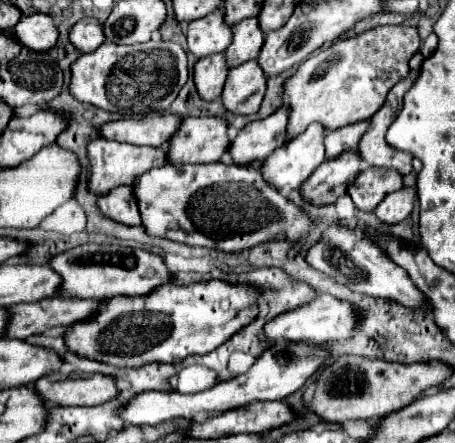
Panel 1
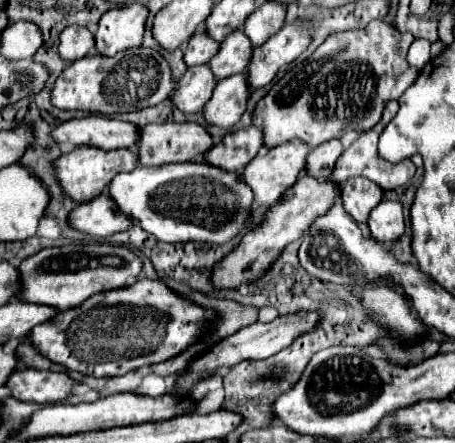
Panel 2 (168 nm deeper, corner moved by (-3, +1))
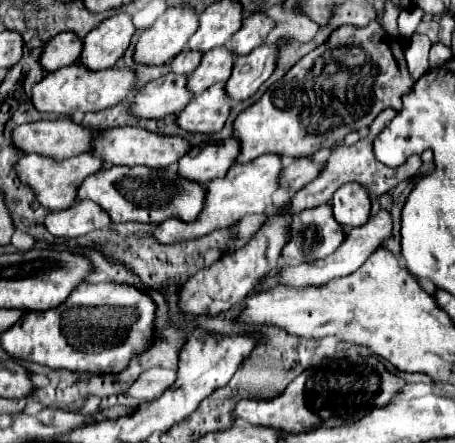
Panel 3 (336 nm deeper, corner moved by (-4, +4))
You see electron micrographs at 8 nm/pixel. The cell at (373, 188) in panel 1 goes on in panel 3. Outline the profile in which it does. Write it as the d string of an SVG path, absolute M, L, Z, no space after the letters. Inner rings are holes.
M344 184L334 194L334 220L342 228L358 228L370 218L370 198L360 184Z

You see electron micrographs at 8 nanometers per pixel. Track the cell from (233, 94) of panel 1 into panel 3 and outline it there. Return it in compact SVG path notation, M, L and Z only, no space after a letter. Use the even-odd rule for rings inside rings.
M214 84L208 92L192 98L192 102L176 116L178 128L192 134L216 134L222 130L232 100L224 92L224 84Z

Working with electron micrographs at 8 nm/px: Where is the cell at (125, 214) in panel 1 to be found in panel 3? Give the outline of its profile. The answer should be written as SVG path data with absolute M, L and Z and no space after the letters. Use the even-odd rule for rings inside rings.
M80 200L66 210L50 212L44 220L44 228L56 238L78 238L92 230L110 224L110 216L92 204L92 200Z

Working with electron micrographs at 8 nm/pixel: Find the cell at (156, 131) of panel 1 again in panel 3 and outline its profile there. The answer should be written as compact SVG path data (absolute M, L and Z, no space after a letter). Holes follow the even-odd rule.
M40 120L40 122L30 122L14 128L12 144L16 150L24 154L40 154L60 162L60 160L84 154L84 144L88 144L88 136L92 136L92 130L82 128L74 120Z

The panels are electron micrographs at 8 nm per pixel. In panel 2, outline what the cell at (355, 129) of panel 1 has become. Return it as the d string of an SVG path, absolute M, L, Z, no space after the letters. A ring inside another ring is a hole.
M331 139L331 141L315 147L307 157L305 173L315 175L317 179L327 179L333 173L335 163L341 153L343 153L343 145L339 139Z

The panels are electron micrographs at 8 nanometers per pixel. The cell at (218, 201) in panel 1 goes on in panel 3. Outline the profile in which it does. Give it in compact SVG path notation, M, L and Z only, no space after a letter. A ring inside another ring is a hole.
M110 166L100 168L96 174L88 176L78 192L76 200L90 198L96 202L112 222L142 222L142 224L160 224L168 216L180 216L180 220L192 222L204 204L204 188L200 184L192 184L176 176L176 172L154 170L154 168L124 168ZM182 184L182 186L178 186ZM180 188L180 190L178 190Z

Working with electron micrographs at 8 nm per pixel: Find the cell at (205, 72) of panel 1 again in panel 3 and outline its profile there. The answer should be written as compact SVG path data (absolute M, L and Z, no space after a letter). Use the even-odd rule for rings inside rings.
M166 74L148 82L142 90L138 90L130 102L130 114L138 120L142 118L164 118L168 114L180 114L186 104L192 100L188 96L188 88L184 88L186 76Z

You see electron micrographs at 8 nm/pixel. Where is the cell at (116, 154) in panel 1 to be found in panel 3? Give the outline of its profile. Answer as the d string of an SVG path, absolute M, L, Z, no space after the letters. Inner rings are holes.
M24 154L16 164L16 174L20 178L22 184L30 186L36 194L36 200L48 208L48 210L66 210L68 206L74 204L76 200L76 188L80 184L80 180L88 178L92 172L100 170L102 164L100 164L100 158L98 156L88 156L88 154L78 154L78 156L72 156L68 160L62 160L60 164L52 164L52 160L44 160L42 156L28 156Z

